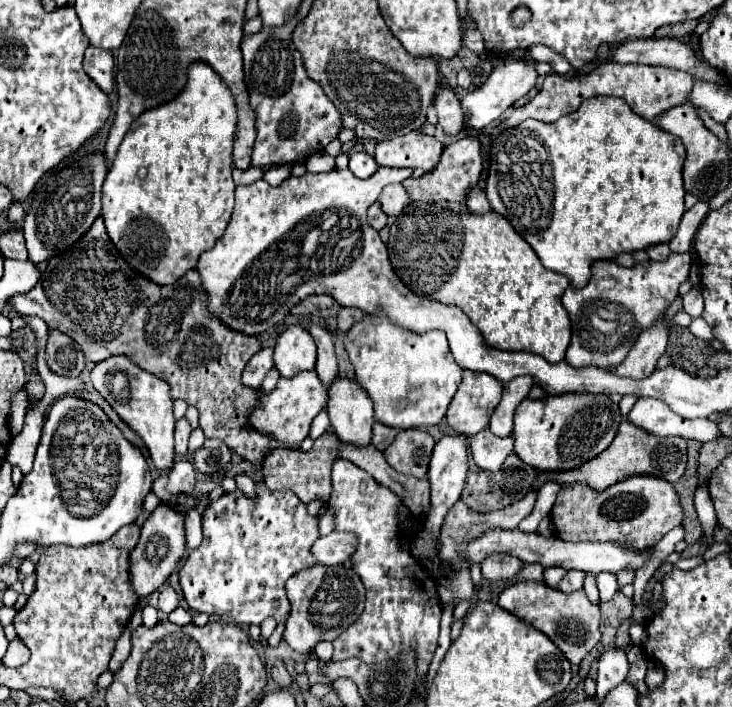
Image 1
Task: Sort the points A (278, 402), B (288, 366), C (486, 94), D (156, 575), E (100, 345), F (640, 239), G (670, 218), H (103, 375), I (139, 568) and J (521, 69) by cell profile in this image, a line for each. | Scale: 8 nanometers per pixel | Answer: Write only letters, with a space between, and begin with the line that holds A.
A
B
C J
D I
E
F G
H

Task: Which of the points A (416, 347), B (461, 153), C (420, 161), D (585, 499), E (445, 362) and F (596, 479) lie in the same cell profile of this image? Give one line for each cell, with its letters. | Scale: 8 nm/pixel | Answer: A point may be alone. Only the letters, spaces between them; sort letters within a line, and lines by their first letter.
A E
B
C
D
F

